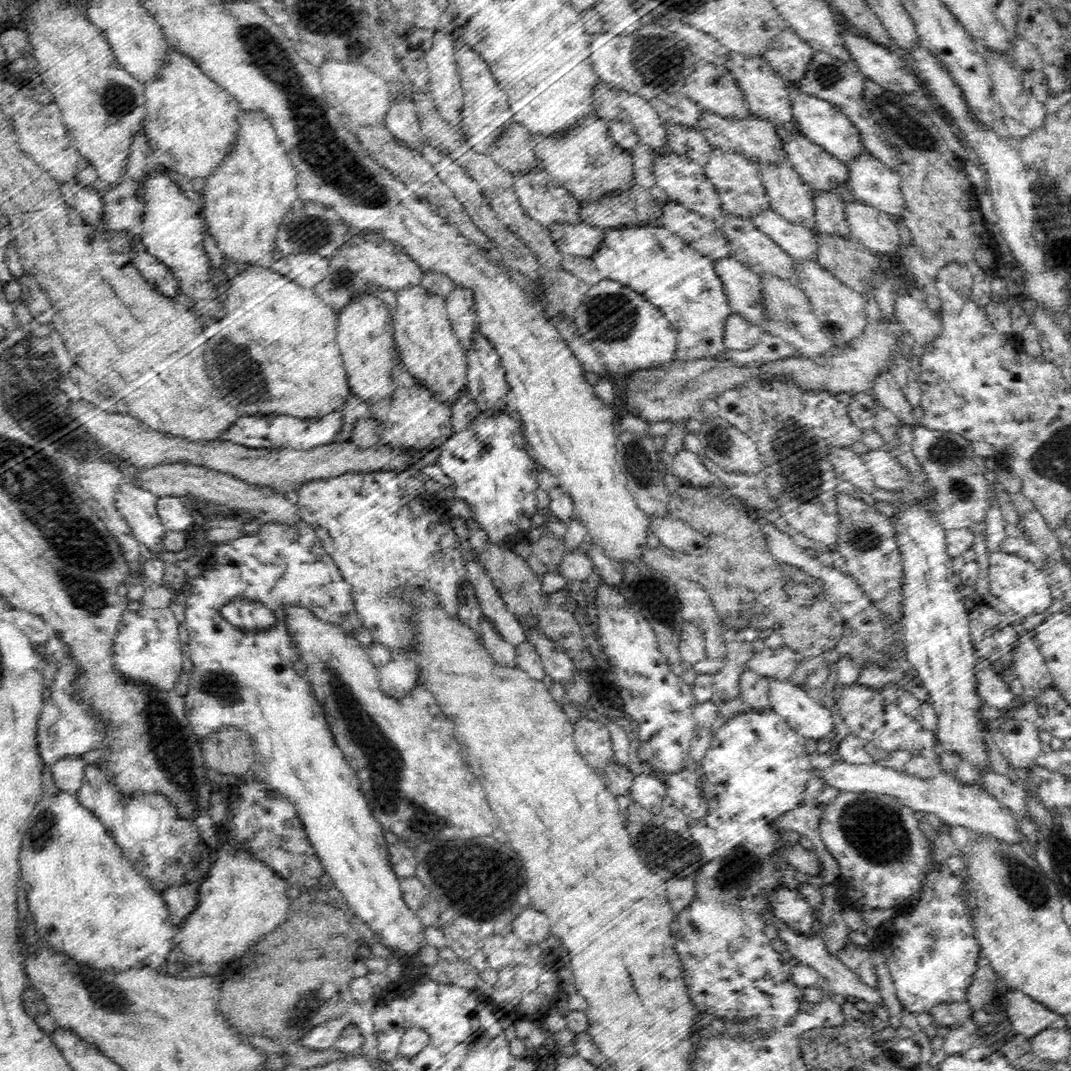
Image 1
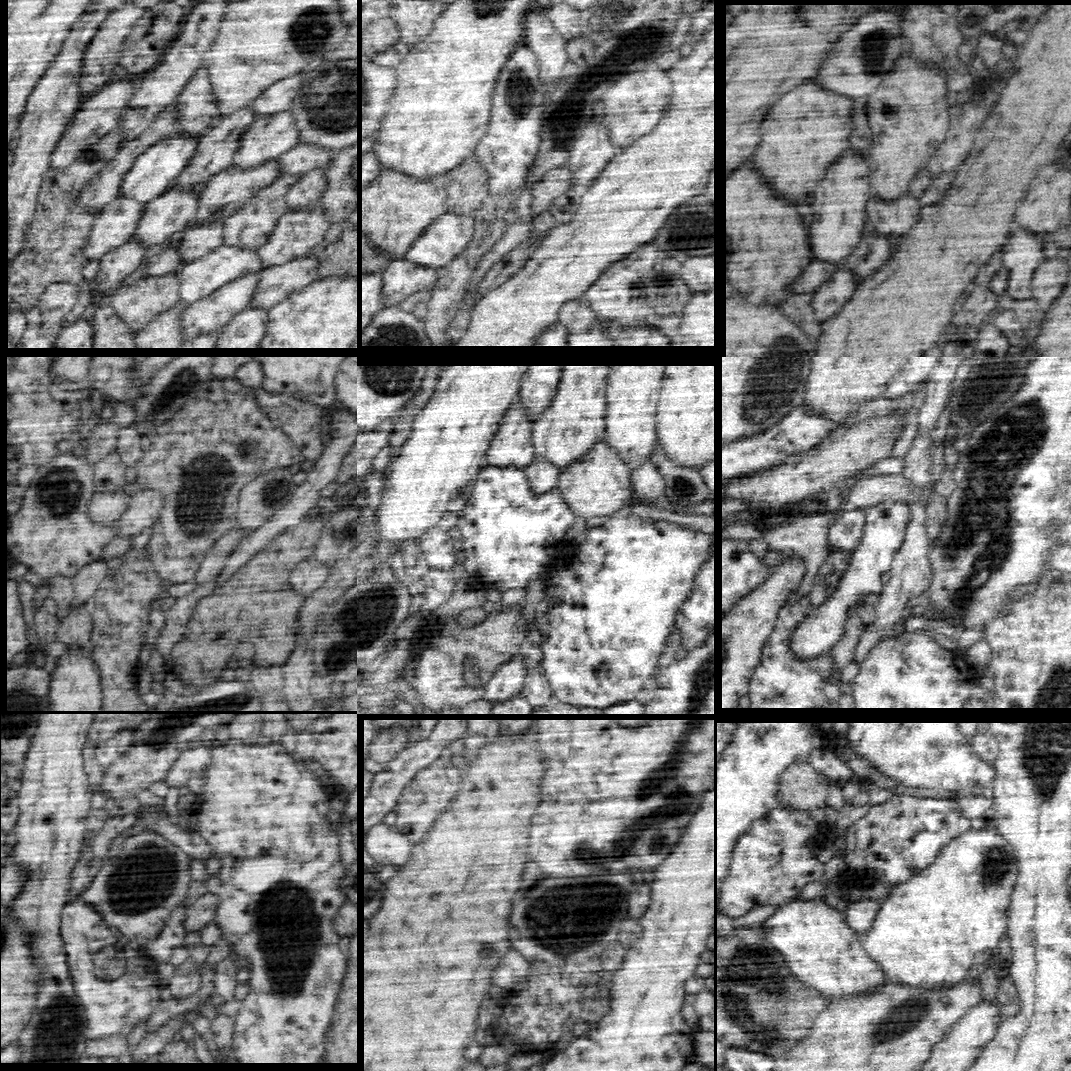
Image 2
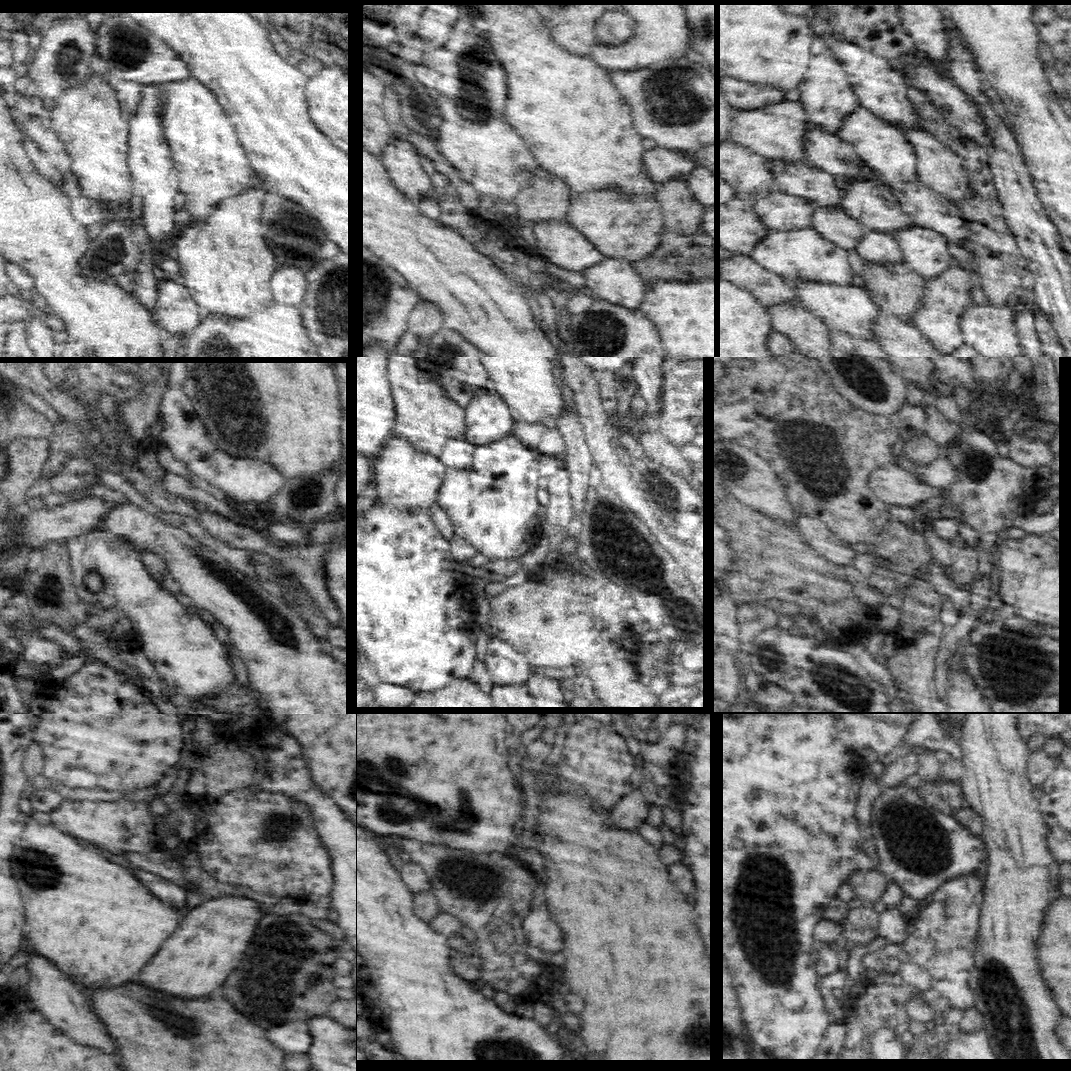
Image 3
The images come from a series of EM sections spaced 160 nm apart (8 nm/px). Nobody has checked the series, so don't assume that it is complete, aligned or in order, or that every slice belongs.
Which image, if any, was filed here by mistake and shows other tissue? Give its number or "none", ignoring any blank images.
none

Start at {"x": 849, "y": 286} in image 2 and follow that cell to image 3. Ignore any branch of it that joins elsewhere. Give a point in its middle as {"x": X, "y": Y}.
{"x": 178, "y": 309}

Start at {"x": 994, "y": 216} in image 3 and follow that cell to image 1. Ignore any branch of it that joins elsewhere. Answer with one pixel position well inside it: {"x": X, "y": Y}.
{"x": 943, "y": 214}

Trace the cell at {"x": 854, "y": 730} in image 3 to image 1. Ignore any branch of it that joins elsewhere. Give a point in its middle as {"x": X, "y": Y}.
{"x": 809, "y": 718}

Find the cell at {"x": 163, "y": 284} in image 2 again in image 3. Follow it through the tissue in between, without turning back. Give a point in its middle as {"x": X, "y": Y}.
{"x": 896, "y": 289}

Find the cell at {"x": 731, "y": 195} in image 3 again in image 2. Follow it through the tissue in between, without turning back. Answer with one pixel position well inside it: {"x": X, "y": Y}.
{"x": 308, "y": 191}

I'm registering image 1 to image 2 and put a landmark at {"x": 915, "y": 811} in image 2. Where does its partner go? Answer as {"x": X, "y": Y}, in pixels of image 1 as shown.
{"x": 124, "y": 775}

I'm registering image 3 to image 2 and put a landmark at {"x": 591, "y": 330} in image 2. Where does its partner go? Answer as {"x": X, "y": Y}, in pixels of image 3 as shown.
{"x": 414, "y": 324}

